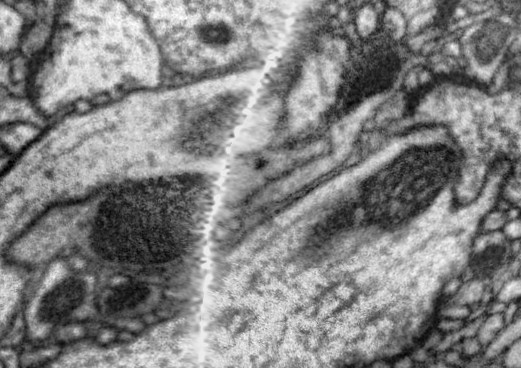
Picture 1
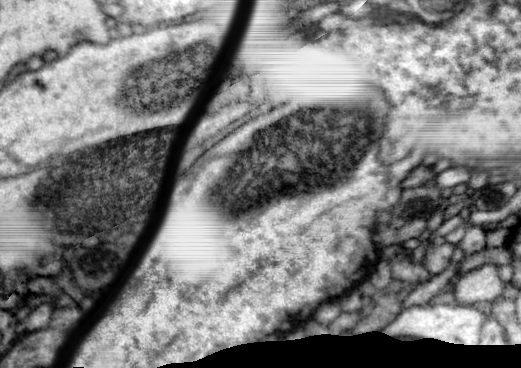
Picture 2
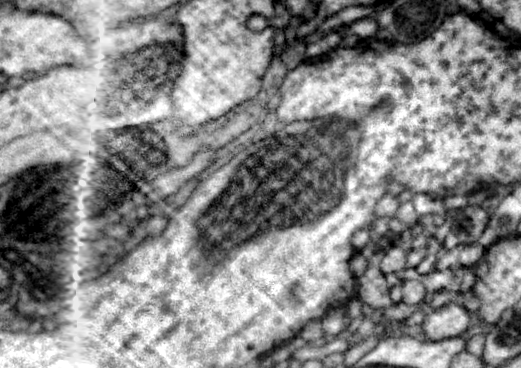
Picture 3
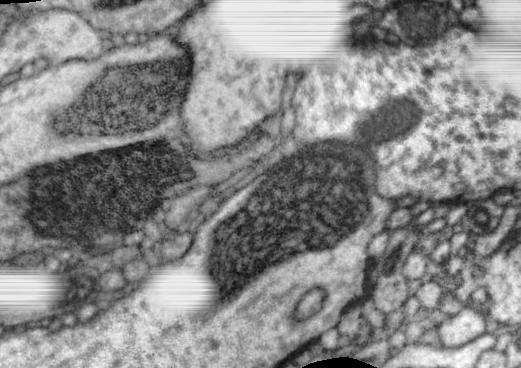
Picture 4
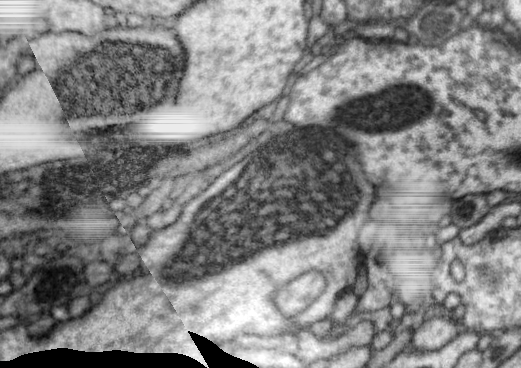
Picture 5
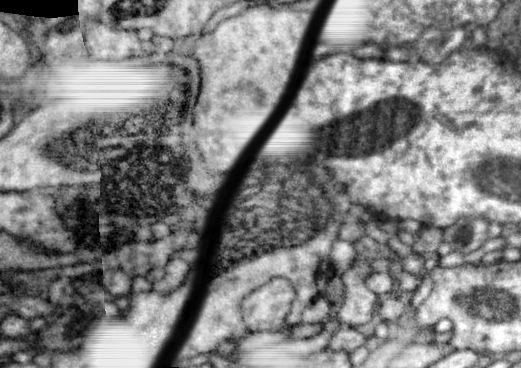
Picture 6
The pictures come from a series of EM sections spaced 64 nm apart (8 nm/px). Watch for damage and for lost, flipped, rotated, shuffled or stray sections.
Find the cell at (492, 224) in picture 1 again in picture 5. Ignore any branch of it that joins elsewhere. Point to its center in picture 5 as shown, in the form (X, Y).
(382, 209)

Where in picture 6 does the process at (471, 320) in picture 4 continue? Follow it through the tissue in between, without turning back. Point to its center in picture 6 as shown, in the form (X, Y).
(415, 358)

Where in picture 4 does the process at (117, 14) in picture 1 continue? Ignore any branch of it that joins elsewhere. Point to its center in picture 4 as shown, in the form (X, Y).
(63, 36)

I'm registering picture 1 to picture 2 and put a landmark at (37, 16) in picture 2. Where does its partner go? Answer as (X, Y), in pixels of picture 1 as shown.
(99, 62)

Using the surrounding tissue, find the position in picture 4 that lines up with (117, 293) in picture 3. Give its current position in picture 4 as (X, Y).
(135, 312)

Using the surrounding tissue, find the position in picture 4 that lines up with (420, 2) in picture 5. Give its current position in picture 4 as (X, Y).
(401, 0)

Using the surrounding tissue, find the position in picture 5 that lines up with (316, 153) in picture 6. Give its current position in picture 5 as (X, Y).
(322, 132)

